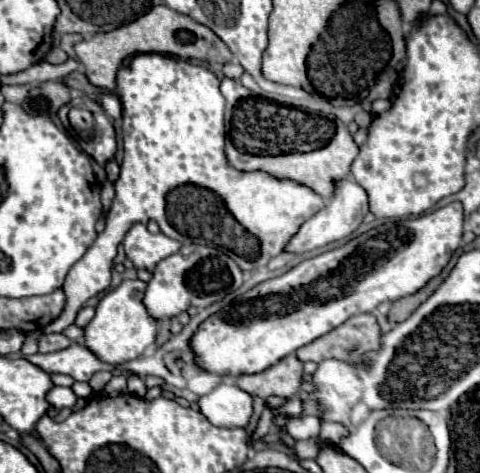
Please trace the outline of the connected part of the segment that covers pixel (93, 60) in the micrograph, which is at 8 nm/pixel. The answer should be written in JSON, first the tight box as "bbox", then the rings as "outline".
{"bbox":[74,4,232,90],"outline":[[[160,4],[154,6],[148,14],[142,18],[120,26],[118,30],[106,32],[106,34],[96,34],[90,40],[82,40],[74,46],[76,56],[80,64],[86,70],[88,80],[104,90],[114,90],[116,88],[116,72],[122,66],[122,60],[134,54],[142,52],[160,52],[160,54],[174,54],[180,58],[194,58],[194,60],[208,60],[212,64],[226,64],[232,60],[232,52],[228,46],[204,24],[192,20],[186,14],[174,12],[168,6]]]}

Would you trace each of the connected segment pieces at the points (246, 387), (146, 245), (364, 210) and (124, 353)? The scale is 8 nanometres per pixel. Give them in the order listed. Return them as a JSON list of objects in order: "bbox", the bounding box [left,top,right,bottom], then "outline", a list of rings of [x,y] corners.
[{"bbox":[236,354,302,398],"outline":[[[294,354],[282,358],[278,364],[258,372],[258,374],[240,374],[236,376],[236,386],[250,396],[280,396],[280,398],[294,398],[300,392],[302,382],[302,362],[294,358]]]},{"bbox":[122,224,182,272],"outline":[[[134,224],[128,230],[128,234],[126,234],[122,244],[124,244],[126,256],[132,260],[132,264],[136,268],[144,268],[148,272],[152,272],[154,266],[160,260],[172,256],[182,246],[180,242],[164,236],[162,232],[150,234],[144,224]]]},{"bbox":[284,178,368,254],"outline":[[[346,178],[342,182],[338,182],[336,186],[336,192],[332,196],[332,202],[322,208],[320,212],[316,212],[312,218],[308,218],[300,228],[298,232],[288,240],[288,244],[284,246],[286,252],[294,252],[294,254],[300,254],[300,252],[308,252],[308,250],[316,250],[320,246],[326,246],[330,242],[336,242],[336,240],[342,240],[346,236],[350,236],[358,226],[360,222],[364,220],[364,216],[368,214],[368,198],[366,198],[366,192],[362,190],[362,186],[358,186],[352,178]]]},{"bbox":[84,280,158,366],"outline":[[[124,280],[118,288],[110,290],[96,306],[96,316],[84,328],[84,346],[96,354],[102,362],[118,366],[138,358],[148,346],[154,344],[158,322],[146,314],[142,306],[142,294],[146,284],[142,280]]]}]

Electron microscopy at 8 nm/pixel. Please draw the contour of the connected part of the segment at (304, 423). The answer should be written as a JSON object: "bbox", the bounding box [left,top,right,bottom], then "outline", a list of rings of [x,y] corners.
{"bbox":[286,416,320,440],"outline":[[[304,416],[304,418],[292,418],[286,426],[286,432],[294,440],[308,440],[312,436],[318,436],[320,432],[320,418],[318,416]]]}

